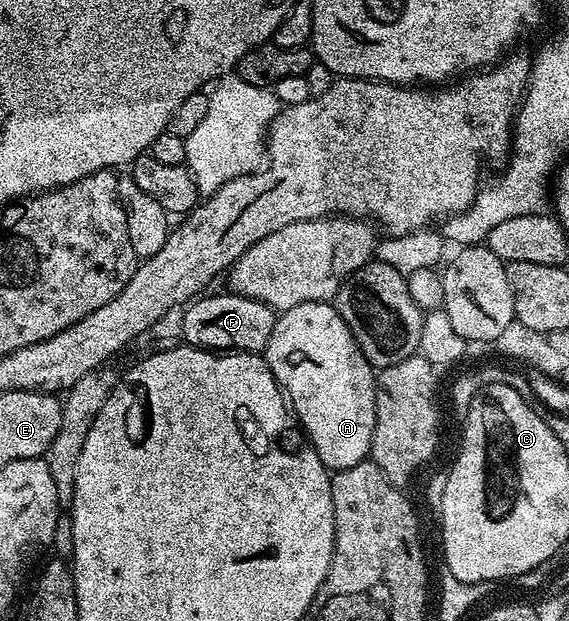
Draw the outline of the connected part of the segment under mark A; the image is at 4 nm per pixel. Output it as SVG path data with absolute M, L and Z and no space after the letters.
M331 302L303 303L294 305L294 309L289 311L279 312L274 333L270 333L270 341L262 354L290 404L296 422L329 472L350 469L350 465L358 465L369 458L376 424L376 375L358 341L354 341L346 321L342 321Z

